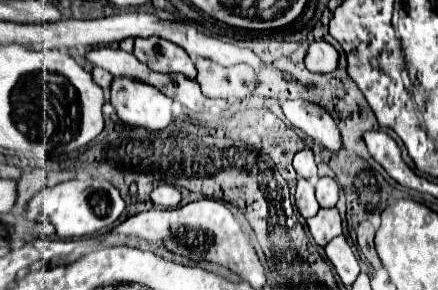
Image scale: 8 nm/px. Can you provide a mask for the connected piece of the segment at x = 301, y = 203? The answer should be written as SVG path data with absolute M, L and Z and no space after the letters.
M304 178L298 180L296 206L298 206L300 214L302 214L306 220L312 218L312 216L316 216L316 212L318 212L318 208L320 208L318 202L316 202L316 198L314 198L314 184L308 182L308 180L304 180Z

